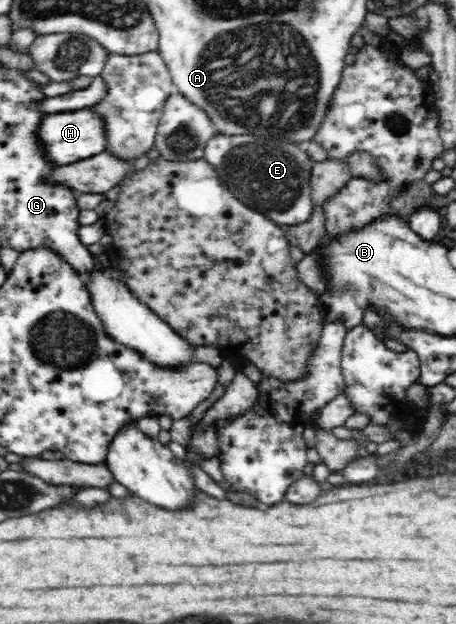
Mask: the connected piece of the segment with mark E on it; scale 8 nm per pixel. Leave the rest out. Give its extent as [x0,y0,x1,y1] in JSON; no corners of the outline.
[203,134,314,225]

